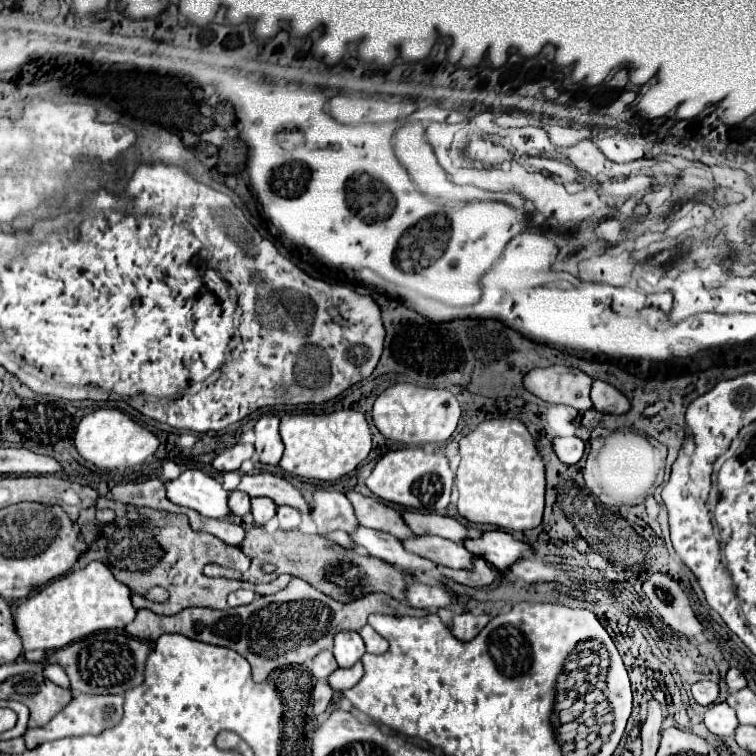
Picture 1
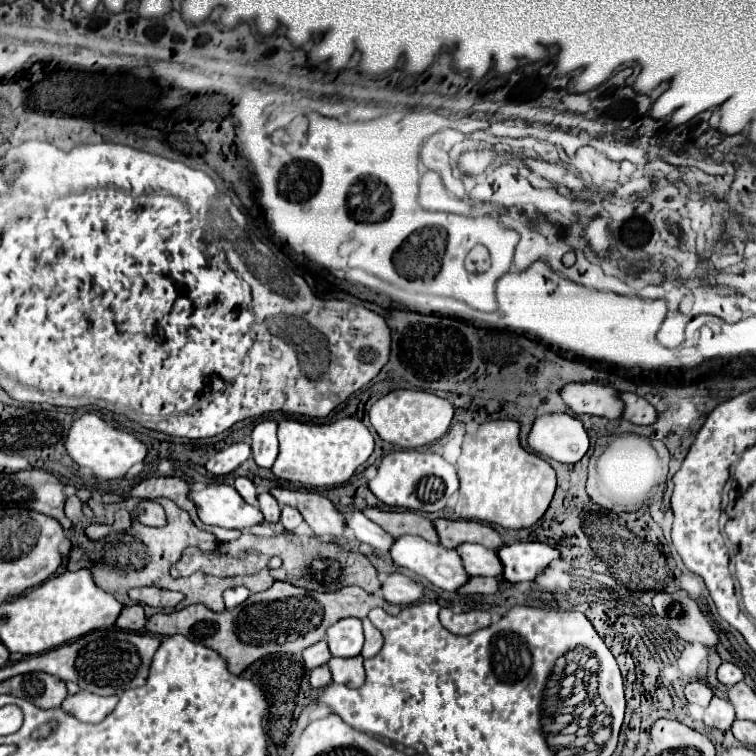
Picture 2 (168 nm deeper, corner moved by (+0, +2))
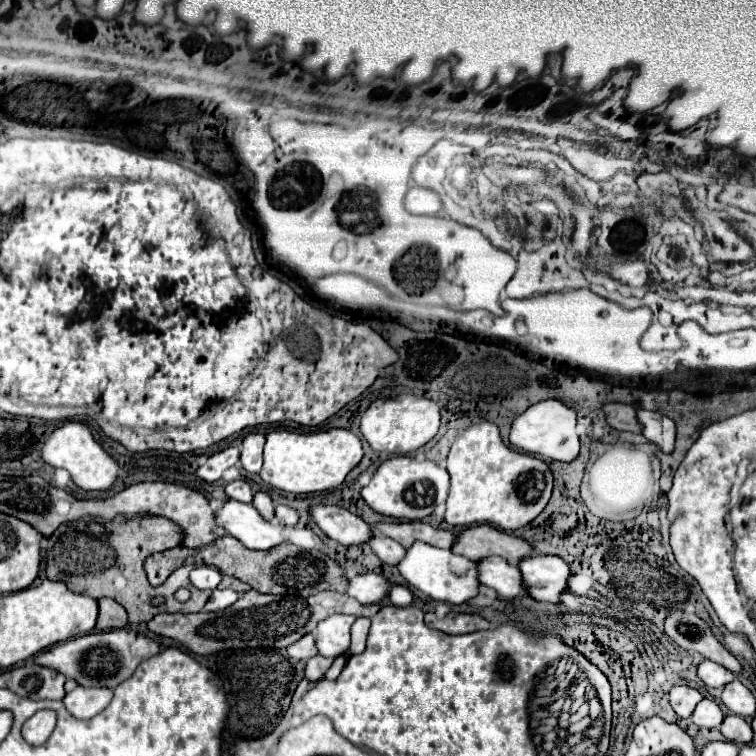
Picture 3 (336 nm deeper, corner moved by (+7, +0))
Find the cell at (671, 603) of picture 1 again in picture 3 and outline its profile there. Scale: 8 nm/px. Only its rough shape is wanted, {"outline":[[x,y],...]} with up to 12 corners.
{"outline":[[676,611],[666,635],[682,649],[724,665],[734,675],[742,665],[712,635],[698,615]]}

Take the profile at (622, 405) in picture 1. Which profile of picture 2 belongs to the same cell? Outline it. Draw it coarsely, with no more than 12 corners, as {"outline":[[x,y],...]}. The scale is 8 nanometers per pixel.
{"outline":[[619,393],[623,419],[651,425],[655,407],[635,393]]}

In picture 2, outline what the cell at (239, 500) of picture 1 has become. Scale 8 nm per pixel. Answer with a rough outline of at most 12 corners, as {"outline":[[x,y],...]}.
{"outline":[[247,477],[235,479],[235,489],[249,505],[257,503],[257,489]]}

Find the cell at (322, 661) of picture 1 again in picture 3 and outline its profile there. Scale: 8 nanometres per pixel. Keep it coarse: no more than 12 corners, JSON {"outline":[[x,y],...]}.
{"outline":[[312,633],[304,635],[286,651],[292,659],[318,655]]}

